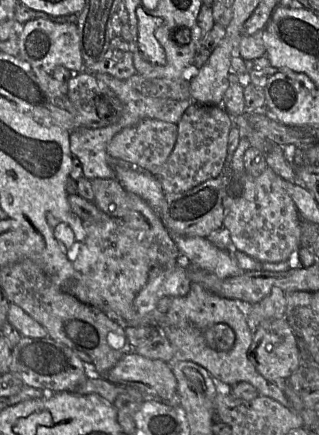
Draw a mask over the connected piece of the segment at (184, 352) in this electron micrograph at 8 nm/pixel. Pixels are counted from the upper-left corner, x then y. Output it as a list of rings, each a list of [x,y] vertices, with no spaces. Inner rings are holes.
[[[191,282],[187,295],[172,297],[171,306],[165,315],[164,324],[156,327],[156,331],[162,331],[173,346],[173,360],[192,361],[202,366],[222,387],[248,382],[256,388],[259,395],[270,397],[290,408],[282,386],[266,380],[247,357],[253,337],[246,321],[245,307],[241,306],[240,301],[215,295],[200,284]],[[216,323],[227,324],[235,333],[235,343],[228,351],[214,350],[206,343],[204,330]]]

